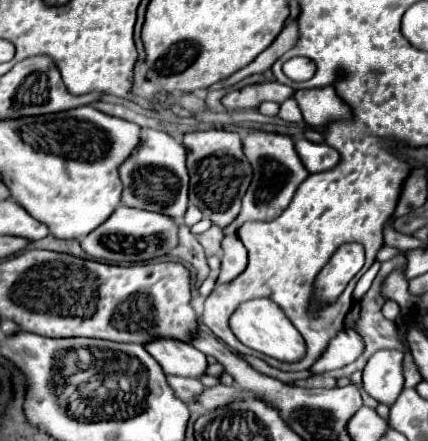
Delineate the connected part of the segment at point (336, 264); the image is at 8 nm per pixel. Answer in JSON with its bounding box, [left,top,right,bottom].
[317,244,365,302]

